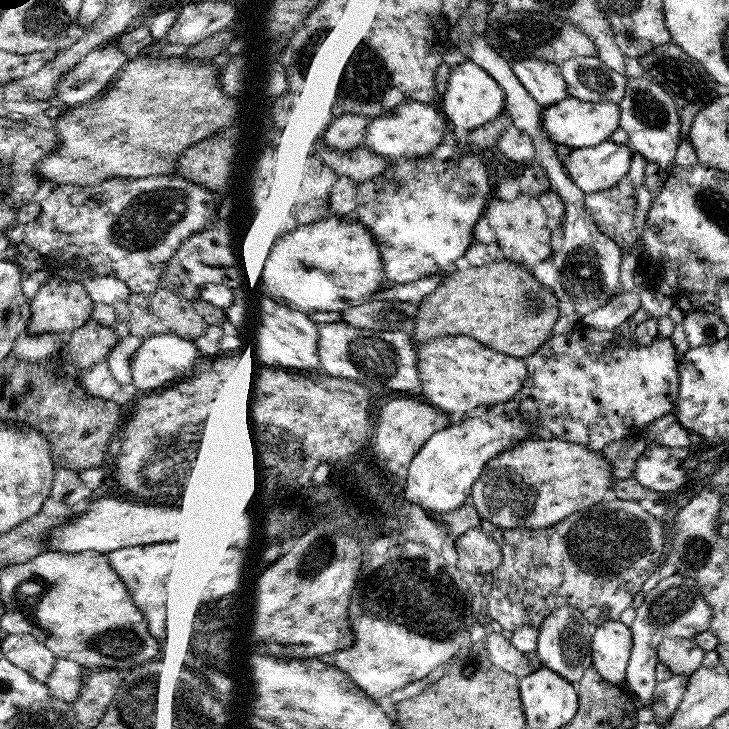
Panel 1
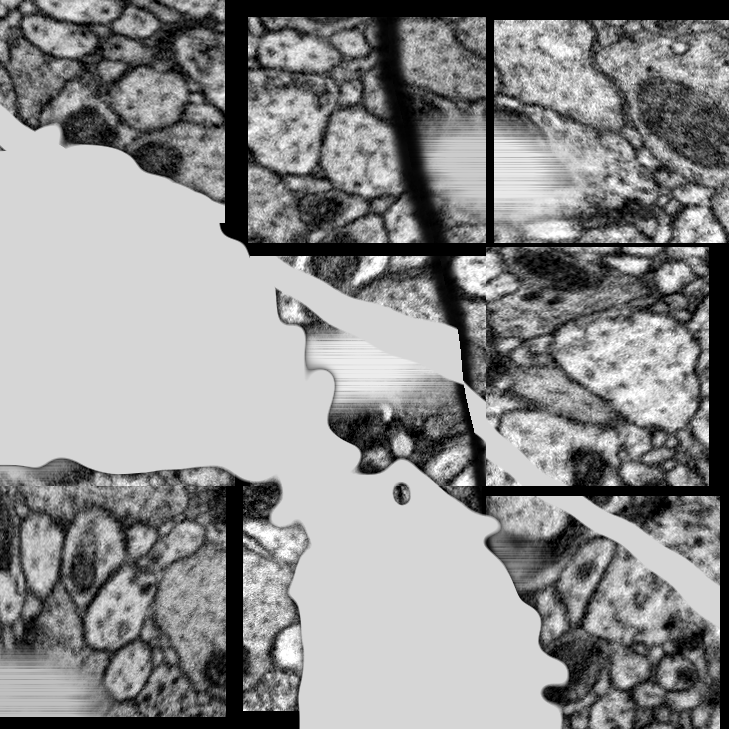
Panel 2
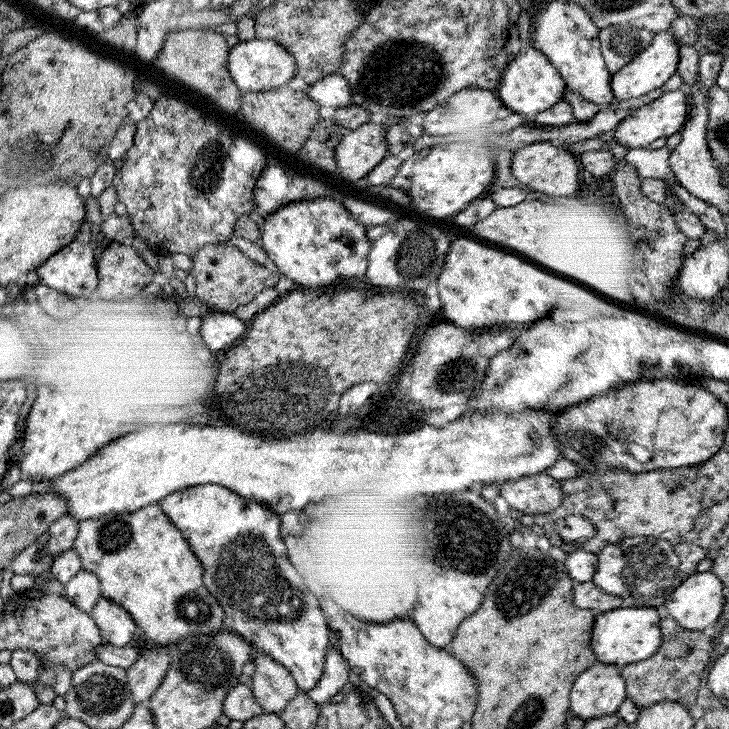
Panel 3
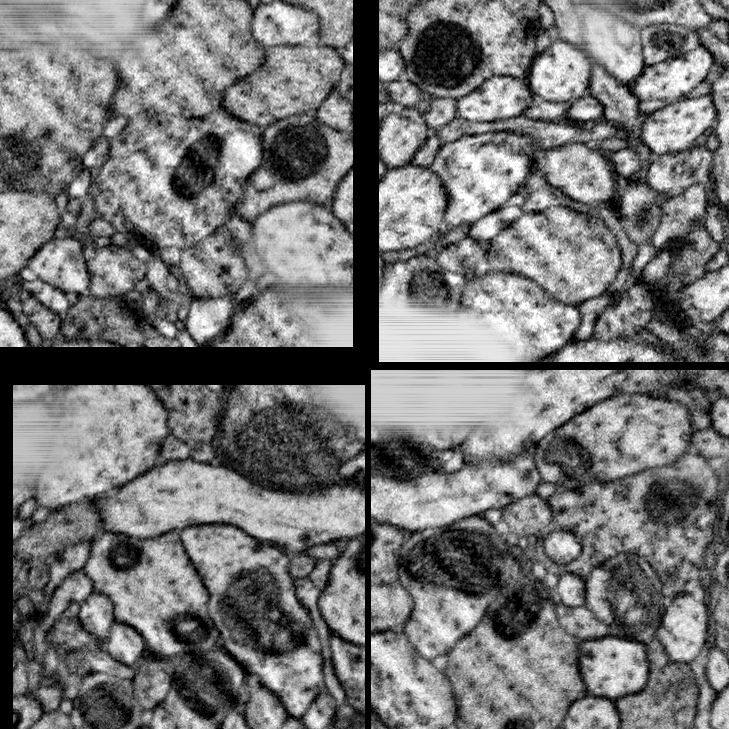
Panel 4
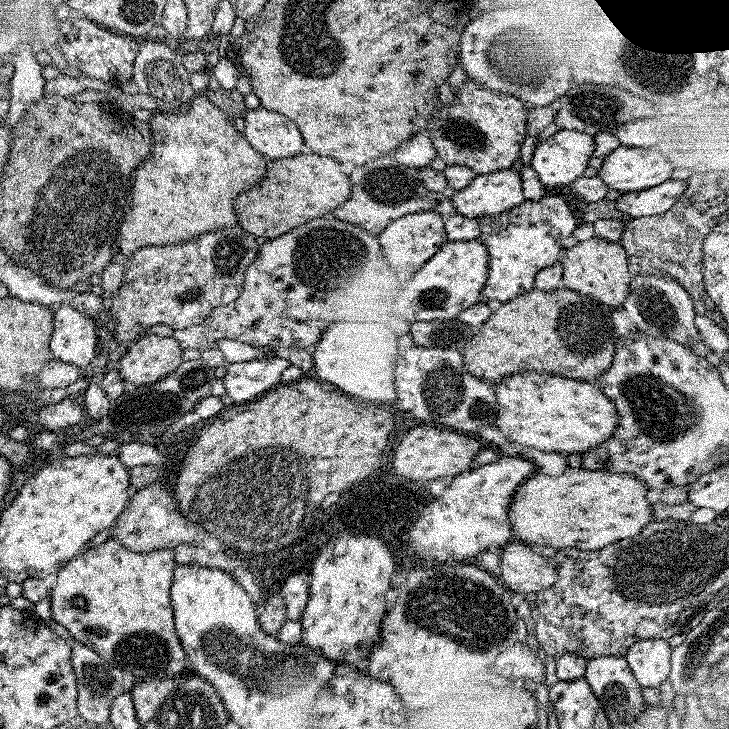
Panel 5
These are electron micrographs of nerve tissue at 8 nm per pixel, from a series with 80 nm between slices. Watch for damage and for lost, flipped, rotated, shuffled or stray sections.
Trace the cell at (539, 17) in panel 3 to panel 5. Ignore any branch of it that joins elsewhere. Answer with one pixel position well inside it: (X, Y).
(644, 133)

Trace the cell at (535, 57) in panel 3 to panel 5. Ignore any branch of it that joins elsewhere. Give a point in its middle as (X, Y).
(560, 161)

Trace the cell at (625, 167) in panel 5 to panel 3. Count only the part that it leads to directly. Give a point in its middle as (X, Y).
(649, 71)

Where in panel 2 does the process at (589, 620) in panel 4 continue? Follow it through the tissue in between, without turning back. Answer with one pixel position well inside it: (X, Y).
(186, 539)

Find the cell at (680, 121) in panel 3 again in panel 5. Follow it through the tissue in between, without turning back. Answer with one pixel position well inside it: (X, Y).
(648, 202)

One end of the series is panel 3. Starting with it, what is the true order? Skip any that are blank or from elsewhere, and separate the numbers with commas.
3, 4, 1, 2, 5

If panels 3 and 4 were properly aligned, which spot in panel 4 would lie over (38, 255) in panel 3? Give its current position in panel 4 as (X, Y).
(28, 249)

